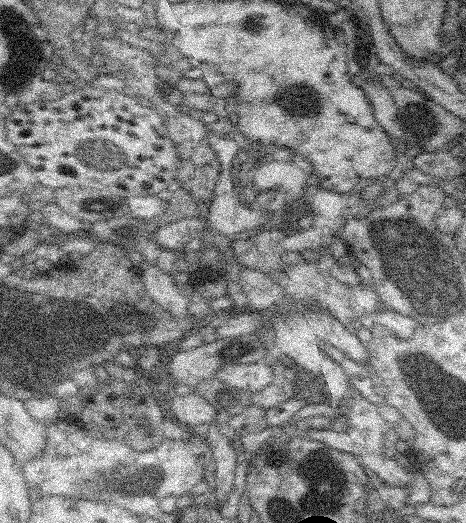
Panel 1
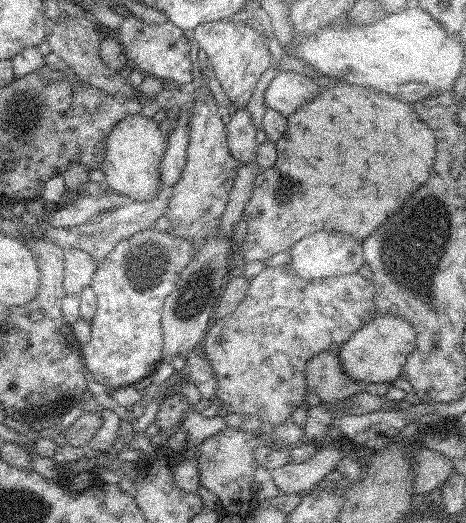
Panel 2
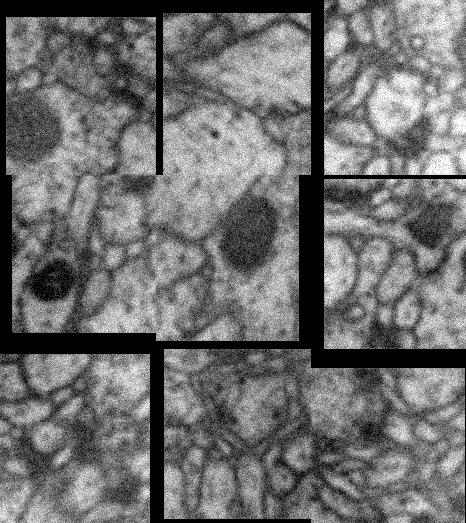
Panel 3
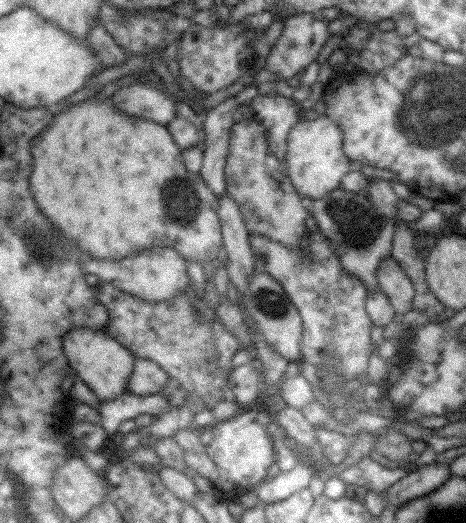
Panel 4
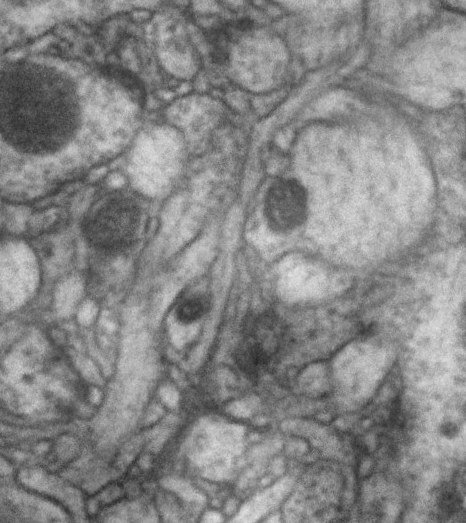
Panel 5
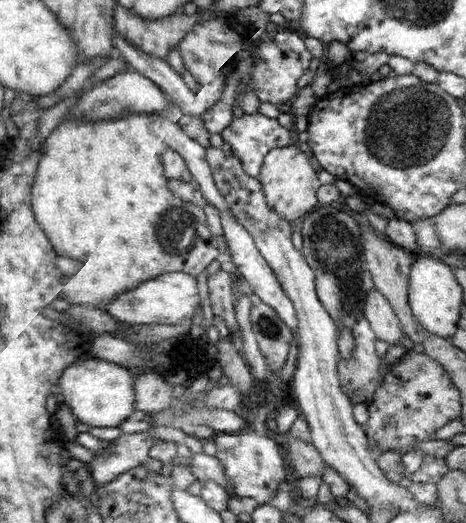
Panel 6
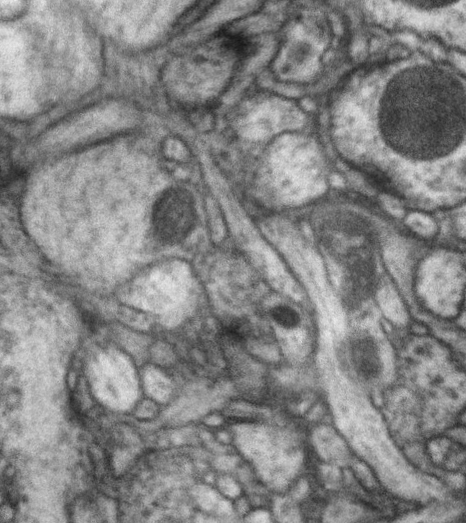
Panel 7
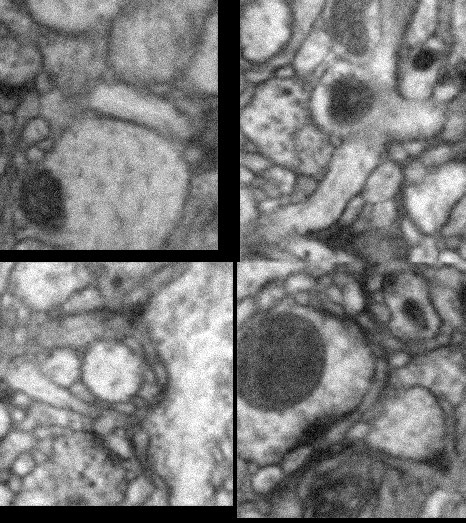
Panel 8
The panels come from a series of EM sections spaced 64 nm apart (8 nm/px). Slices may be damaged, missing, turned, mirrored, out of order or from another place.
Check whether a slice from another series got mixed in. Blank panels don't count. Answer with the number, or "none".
1

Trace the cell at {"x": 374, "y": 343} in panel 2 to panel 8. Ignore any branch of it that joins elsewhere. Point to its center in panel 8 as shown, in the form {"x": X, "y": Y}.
{"x": 110, "y": 375}

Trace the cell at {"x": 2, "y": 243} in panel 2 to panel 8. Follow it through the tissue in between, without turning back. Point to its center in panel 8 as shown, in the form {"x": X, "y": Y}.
{"x": 268, "y": 27}

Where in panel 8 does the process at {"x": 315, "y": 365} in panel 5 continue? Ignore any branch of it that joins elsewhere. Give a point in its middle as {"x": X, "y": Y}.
{"x": 63, "y": 366}

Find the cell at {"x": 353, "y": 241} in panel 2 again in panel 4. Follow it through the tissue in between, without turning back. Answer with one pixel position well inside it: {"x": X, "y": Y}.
{"x": 156, "y": 275}

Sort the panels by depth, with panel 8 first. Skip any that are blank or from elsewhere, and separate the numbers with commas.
8, 7, 6, 5, 4, 3, 2

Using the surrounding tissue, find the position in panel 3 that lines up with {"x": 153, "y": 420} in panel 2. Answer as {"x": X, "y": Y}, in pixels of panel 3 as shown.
{"x": 329, "y": 73}

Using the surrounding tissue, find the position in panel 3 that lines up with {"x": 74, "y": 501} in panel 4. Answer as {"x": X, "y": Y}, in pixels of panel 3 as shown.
{"x": 71, "y": 508}

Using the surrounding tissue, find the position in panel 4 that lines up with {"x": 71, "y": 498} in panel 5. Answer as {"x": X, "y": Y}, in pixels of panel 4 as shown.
{"x": 394, "y": 498}

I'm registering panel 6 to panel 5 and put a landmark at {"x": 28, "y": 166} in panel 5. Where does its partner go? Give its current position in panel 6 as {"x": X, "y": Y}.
{"x": 414, "y": 179}

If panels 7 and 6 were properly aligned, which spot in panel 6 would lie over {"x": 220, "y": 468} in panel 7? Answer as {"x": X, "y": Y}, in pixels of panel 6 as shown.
{"x": 207, "y": 481}

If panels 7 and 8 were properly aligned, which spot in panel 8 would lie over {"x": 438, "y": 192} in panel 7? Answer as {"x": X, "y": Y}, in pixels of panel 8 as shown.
{"x": 255, "y": 445}

